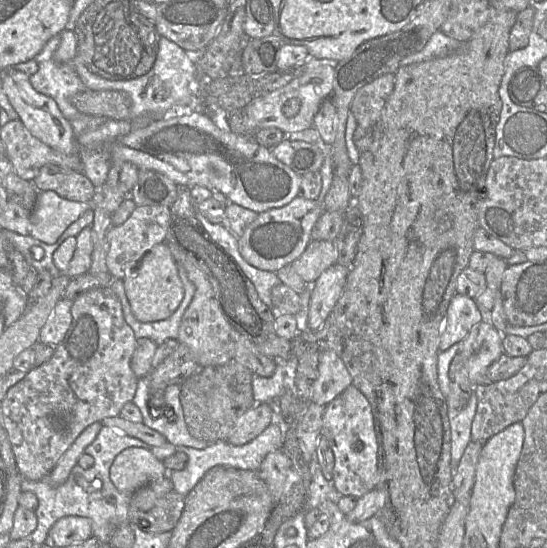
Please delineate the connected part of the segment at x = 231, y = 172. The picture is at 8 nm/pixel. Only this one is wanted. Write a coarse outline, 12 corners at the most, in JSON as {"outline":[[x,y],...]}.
{"outline":[[205,113],[159,118],[110,160],[261,213],[301,176]]}

